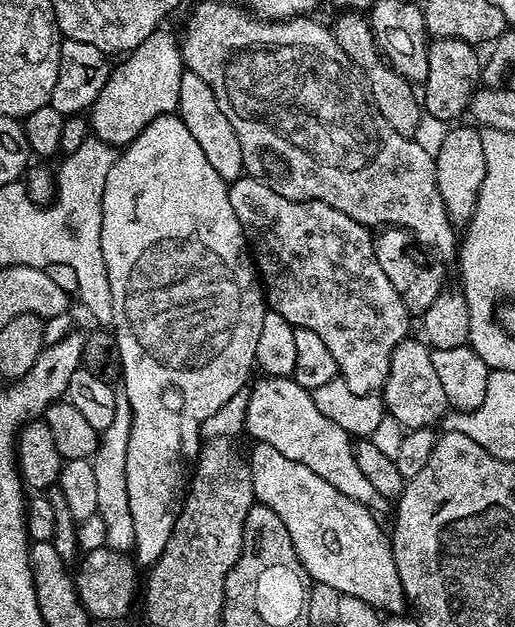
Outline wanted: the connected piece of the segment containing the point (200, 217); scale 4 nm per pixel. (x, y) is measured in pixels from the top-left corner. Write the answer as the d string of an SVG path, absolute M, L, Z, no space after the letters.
M178 114L161 115L154 119L132 143L122 148L114 165L105 177L104 199L101 201L101 253L104 254L105 268L108 269L109 288L112 293L112 321L115 344L119 350L119 370L121 372L122 398L131 406L131 432L129 445L125 453L125 489L129 493L129 513L133 517L134 562L150 565L159 559L173 533L173 525L179 516L180 506L187 494L189 472L199 458L201 446L201 428L204 421L213 417L225 401L244 390L248 382L247 374L251 367L256 366L255 349L257 337L261 333L261 321L265 310L265 296L257 282L257 272L249 258L247 240L243 238L243 230L237 221L237 213L233 213L233 205L229 201L228 180L217 177L213 165L201 153L201 145L189 129L185 129L183 120Z

